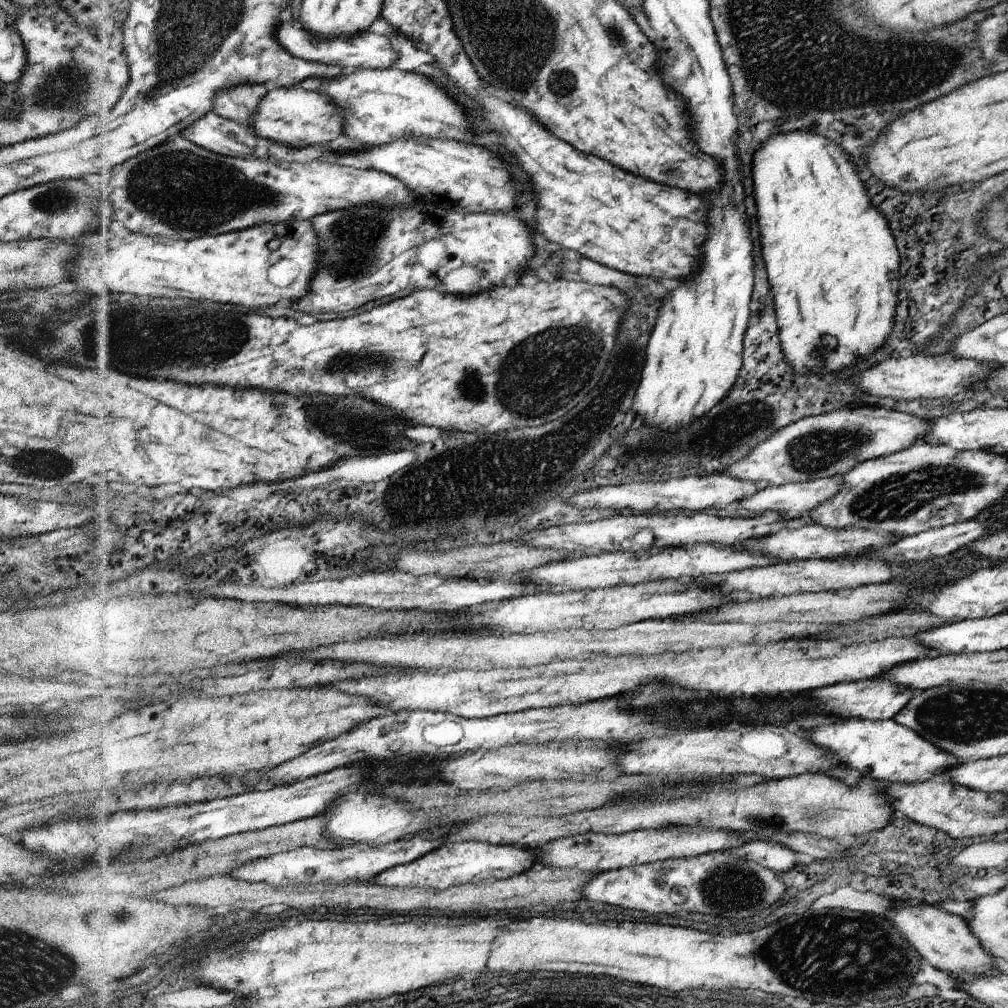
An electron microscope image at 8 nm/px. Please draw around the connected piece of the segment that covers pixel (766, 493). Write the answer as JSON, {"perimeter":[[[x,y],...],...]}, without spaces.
{"perimeter":[[[837,474],[819,480],[761,487],[753,496],[735,502],[734,507],[745,508],[750,514],[777,512],[792,518],[803,518],[817,504],[833,498],[839,492],[841,476]]]}

